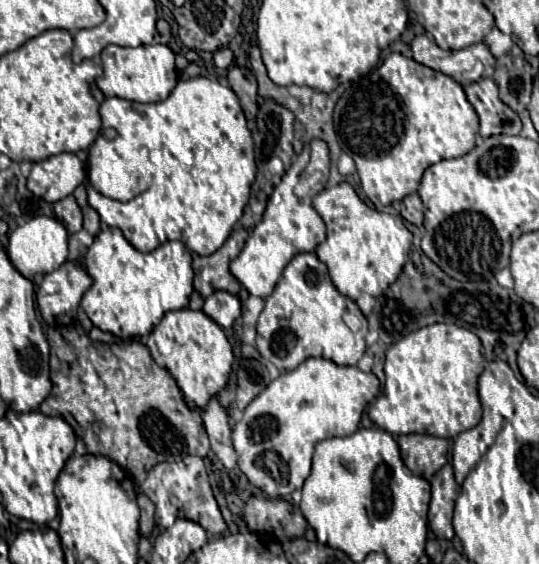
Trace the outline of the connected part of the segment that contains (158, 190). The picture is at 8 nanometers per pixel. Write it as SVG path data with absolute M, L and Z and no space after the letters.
M197 76L178 81L168 99L158 103L106 98L100 107L100 117L102 127L98 139L88 150L87 159L87 200L100 219L110 227L118 227L132 247L142 253L150 253L164 241L174 239L186 243L186 247L198 255L210 255L222 247L242 217L256 175L254 143L236 93L216 79Z

